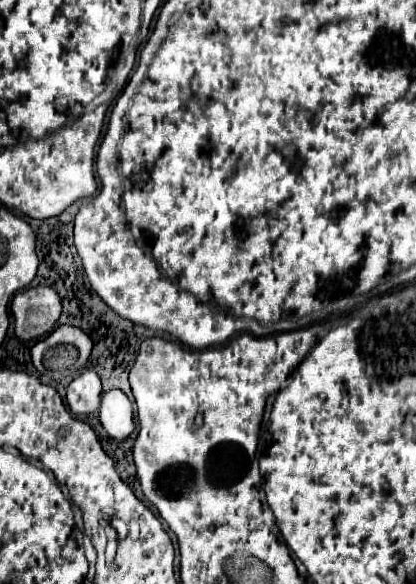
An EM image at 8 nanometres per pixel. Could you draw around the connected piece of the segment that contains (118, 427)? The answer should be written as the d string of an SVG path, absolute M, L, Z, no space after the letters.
M118 389L104 393L100 405L100 421L112 439L128 439L134 433L134 413L130 399Z

